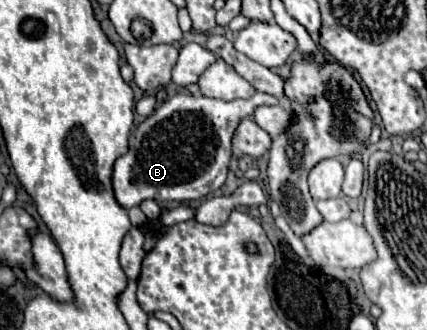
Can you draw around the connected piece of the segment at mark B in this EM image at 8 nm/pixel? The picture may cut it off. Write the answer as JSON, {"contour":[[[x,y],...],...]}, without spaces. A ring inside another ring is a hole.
{"contour":[[[177,94],[165,100],[145,122],[141,122],[133,130],[129,138],[129,152],[119,156],[113,164],[111,182],[117,204],[121,208],[131,208],[139,206],[145,198],[151,198],[155,202],[191,202],[221,188],[227,178],[227,166],[231,160],[231,144],[235,130],[243,118],[253,118],[257,106],[261,106],[261,102],[257,102],[255,98],[223,102],[207,96]]]}

